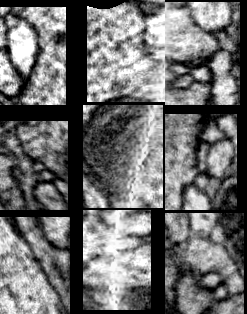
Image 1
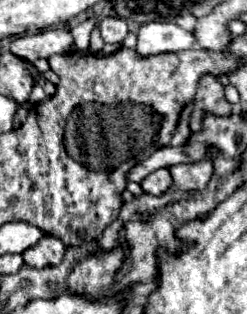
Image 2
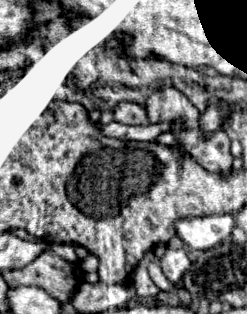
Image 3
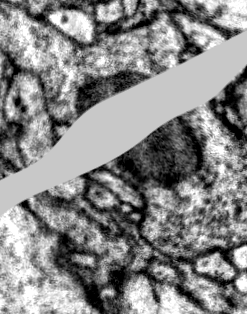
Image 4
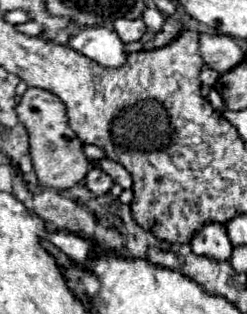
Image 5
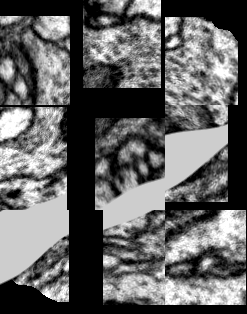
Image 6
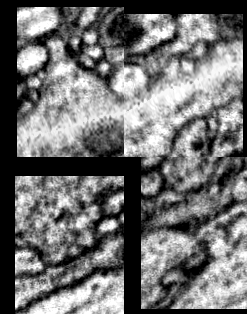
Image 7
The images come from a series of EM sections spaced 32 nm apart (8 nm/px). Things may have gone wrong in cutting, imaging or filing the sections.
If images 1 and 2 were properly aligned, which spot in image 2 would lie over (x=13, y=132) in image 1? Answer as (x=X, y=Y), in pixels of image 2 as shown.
(x=95, y=243)

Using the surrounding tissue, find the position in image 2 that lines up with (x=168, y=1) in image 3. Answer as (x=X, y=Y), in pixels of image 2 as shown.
(x=245, y=256)

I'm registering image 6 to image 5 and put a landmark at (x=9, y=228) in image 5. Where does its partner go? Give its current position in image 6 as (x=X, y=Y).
(x=161, y=287)

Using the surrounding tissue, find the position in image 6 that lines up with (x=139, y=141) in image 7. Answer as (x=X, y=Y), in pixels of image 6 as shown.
(x=52, y=152)

